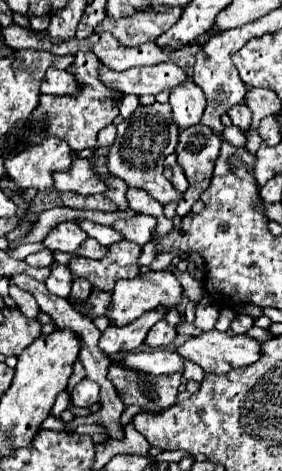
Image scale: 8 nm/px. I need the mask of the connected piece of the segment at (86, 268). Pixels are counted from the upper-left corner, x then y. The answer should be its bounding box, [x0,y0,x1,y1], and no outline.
[69,241,141,293]

